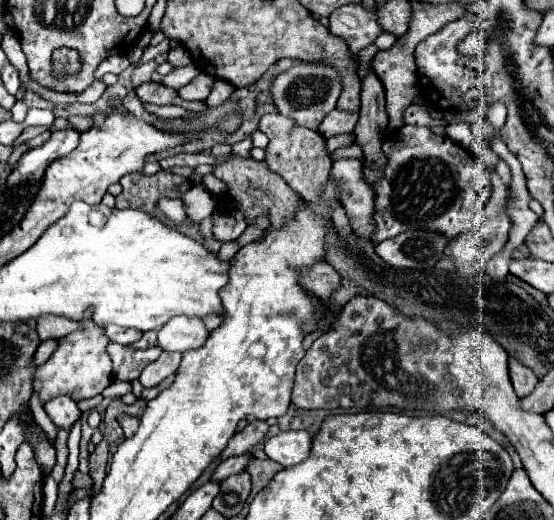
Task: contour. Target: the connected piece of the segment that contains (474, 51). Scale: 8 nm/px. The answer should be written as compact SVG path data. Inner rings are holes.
M471 32L467 38L463 38L457 46L459 54L469 56L469 58L483 58L487 50L487 36L483 32Z

